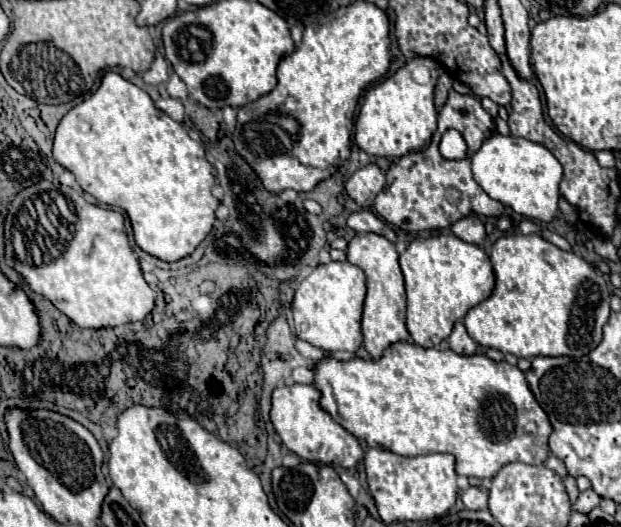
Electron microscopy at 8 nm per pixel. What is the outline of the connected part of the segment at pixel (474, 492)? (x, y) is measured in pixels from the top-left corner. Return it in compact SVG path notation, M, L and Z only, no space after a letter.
M470 487L462 493L462 503L466 509L486 509L488 491L484 487Z

